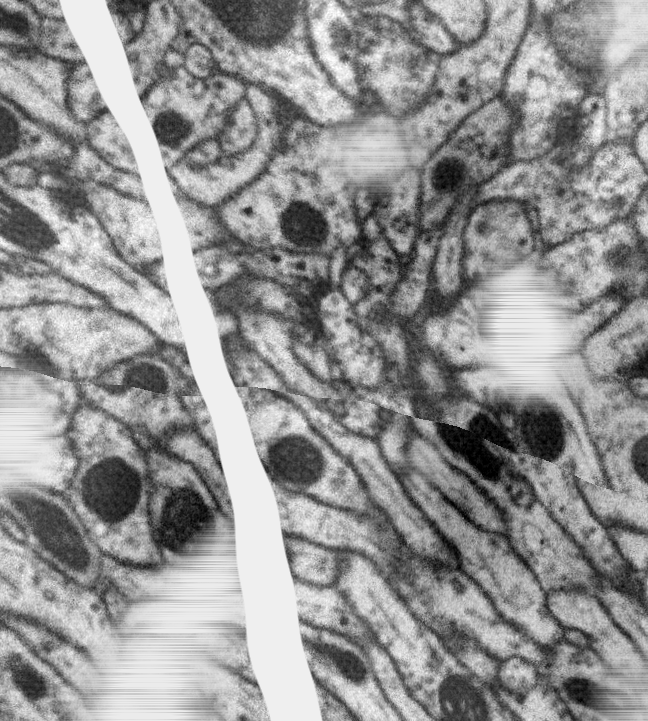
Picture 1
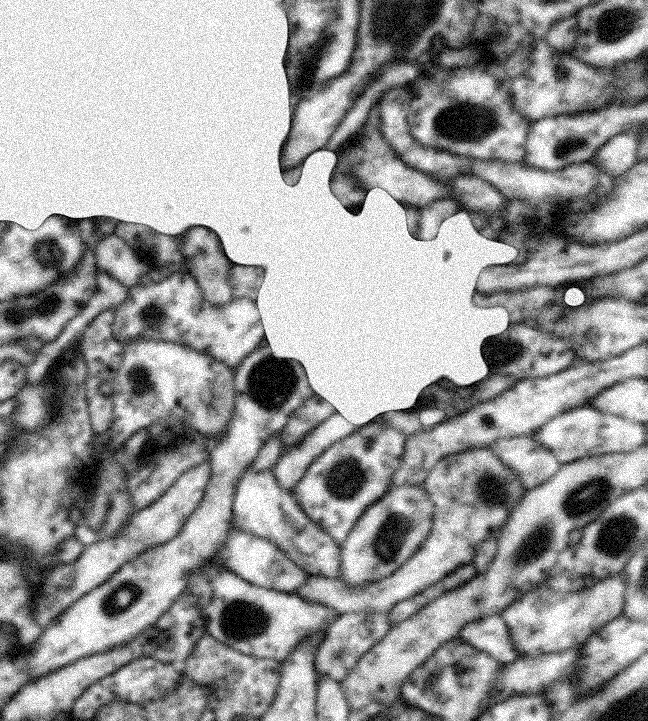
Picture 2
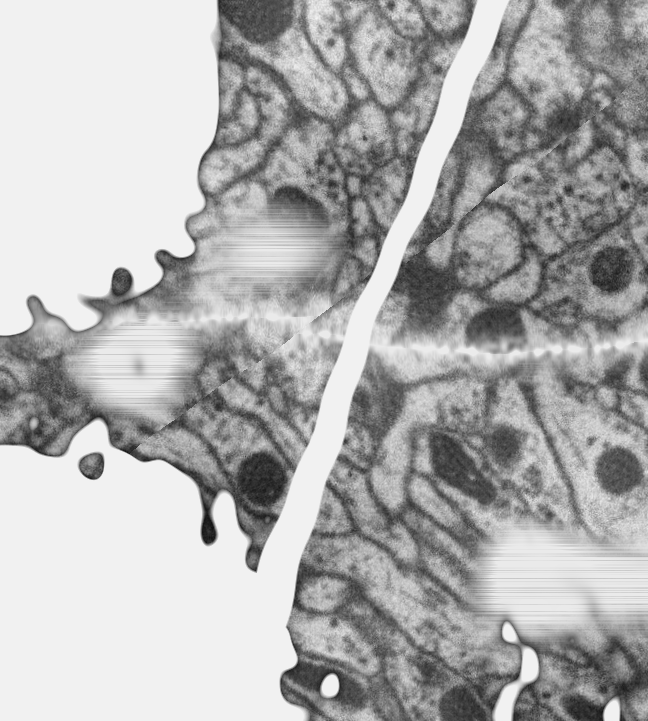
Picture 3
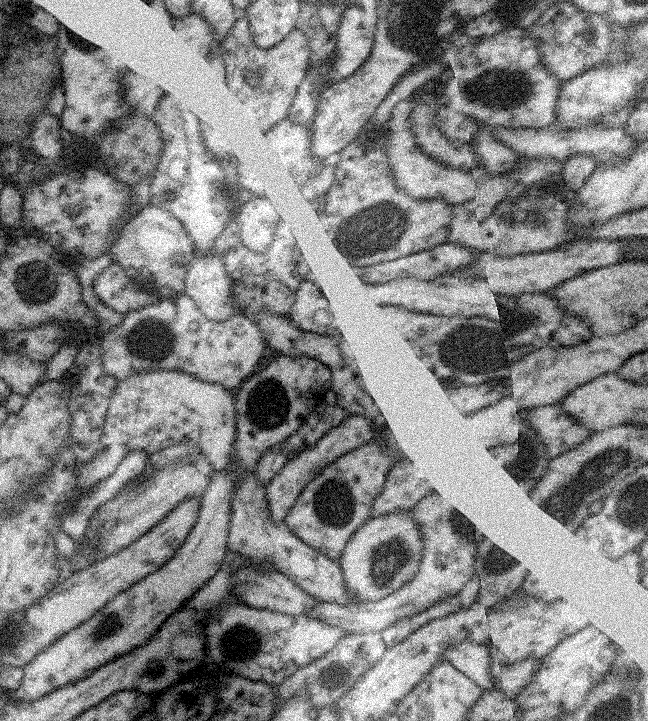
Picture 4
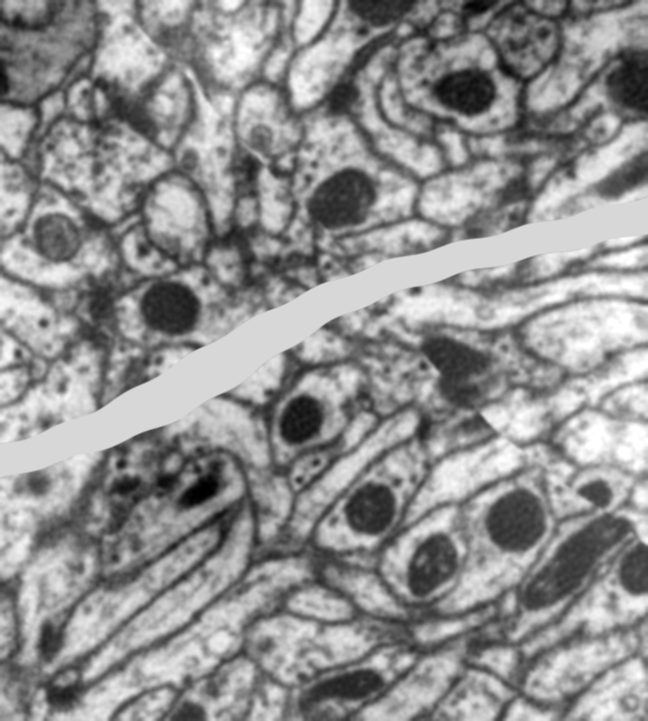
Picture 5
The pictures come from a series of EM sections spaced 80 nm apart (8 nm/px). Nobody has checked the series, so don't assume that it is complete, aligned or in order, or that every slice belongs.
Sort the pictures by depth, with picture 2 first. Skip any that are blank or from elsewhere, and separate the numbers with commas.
2, 4, 5, 3, 1

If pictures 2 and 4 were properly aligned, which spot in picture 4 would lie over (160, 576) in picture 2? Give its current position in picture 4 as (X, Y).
(144, 606)

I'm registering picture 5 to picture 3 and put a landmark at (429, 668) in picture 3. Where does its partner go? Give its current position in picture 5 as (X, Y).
(222, 677)

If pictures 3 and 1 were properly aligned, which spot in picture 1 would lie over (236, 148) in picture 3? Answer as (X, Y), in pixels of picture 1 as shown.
(245, 161)

